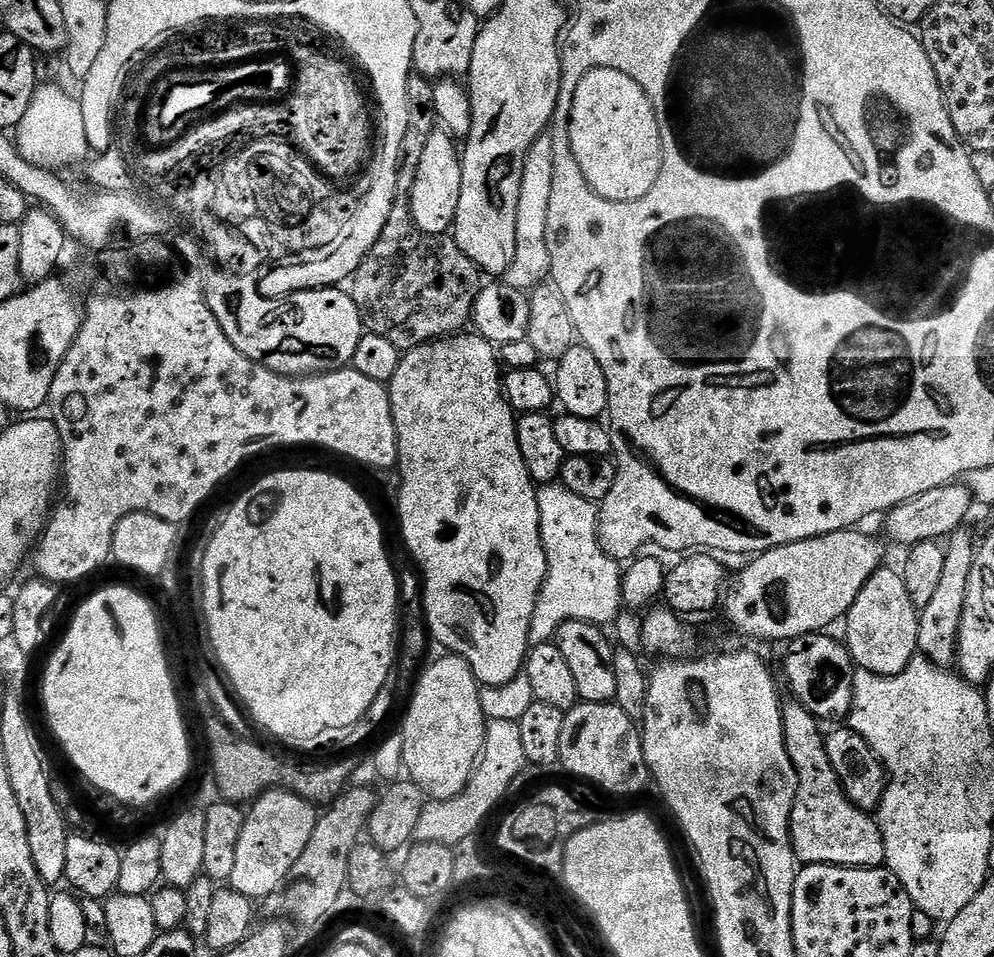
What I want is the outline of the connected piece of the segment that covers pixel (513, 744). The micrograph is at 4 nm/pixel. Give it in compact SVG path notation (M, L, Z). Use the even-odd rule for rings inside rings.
M490 720L486 723L484 749L476 762L476 769L468 784L458 795L449 800L428 800L422 810L422 818L418 818L415 839L419 842L438 842L455 846L463 839L475 837L484 824L484 819L500 804L500 799L512 788L512 783L526 768L528 759L522 751L522 737L518 735L518 723L498 722Z

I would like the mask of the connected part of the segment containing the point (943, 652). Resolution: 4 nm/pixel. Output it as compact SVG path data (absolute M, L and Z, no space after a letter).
M961 526L946 540L946 566L942 566L942 578L929 604L919 609L920 625L918 626L918 652L932 664L948 670L956 663L956 643L962 606L966 602L966 586L970 578L972 563L976 557L977 545L972 544L972 536L967 527Z

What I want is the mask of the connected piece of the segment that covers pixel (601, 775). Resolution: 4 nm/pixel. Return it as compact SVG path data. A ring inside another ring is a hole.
M577 703L575 708L565 712L562 722L562 746L559 767L564 767L572 776L609 792L612 796L636 796L650 784L648 763L644 757L644 738L637 721L632 720L619 706L611 704Z

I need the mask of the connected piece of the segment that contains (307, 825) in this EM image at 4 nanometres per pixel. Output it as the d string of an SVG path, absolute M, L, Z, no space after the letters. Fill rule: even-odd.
M273 790L259 796L244 818L230 887L253 902L279 892L291 877L294 862L302 858L302 850L306 850L306 842L310 842L310 834L314 834L317 819L317 809L294 792Z

